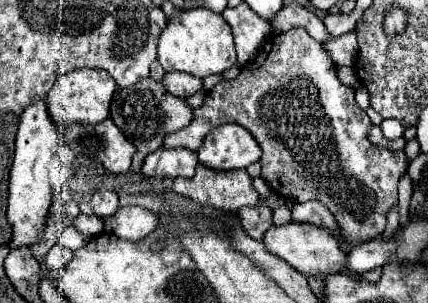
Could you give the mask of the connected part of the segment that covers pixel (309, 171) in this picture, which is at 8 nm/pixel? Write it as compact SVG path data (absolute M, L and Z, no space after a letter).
M290 29L280 35L270 35L256 59L244 65L236 79L222 79L216 87L212 87L212 93L208 91L204 105L194 109L192 123L166 135L164 145L196 151L206 133L218 127L218 121L238 123L248 129L262 149L262 177L270 189L288 201L306 203L314 199L324 203L338 221L350 247L378 237L384 231L386 213L398 205L398 181L408 169L406 153L403 150L380 149L368 139L372 123L366 111L356 105L354 89L342 85L332 57L322 43L308 35L306 29Z

